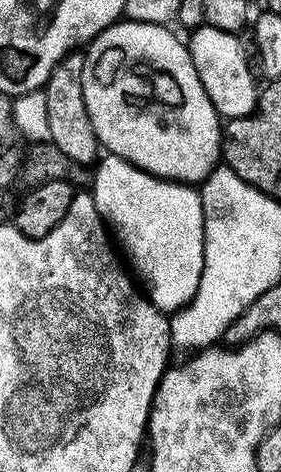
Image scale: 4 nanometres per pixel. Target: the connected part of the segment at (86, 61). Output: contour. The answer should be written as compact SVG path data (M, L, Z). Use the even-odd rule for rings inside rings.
M120 20L115 25L102 30L96 38L92 38L83 54L83 75L81 84L85 92L85 112L93 124L97 135L97 142L108 155L124 158L126 162L132 162L139 170L146 174L152 174L154 178L166 178L168 182L182 182L184 184L199 184L210 176L213 169L221 162L221 143L223 130L221 129L221 116L213 108L205 88L201 84L201 76L191 59L191 51L188 43L183 42L167 26L157 24L145 24L144 22L128 22Z

